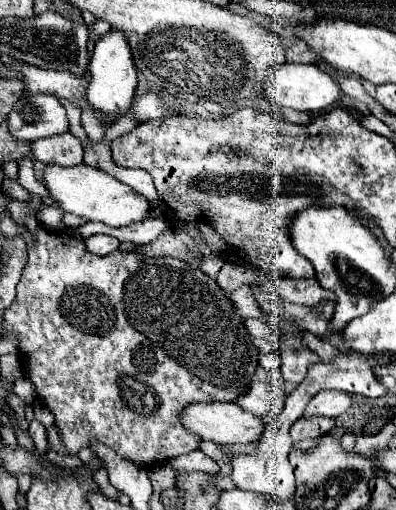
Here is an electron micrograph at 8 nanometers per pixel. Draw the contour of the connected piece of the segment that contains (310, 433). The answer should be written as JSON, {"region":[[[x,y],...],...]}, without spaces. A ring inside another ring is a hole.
{"region":[[[311,417],[311,419],[299,419],[291,427],[291,439],[293,443],[305,441],[305,439],[315,439],[325,433],[331,433],[335,425],[335,419],[329,417]]]}

